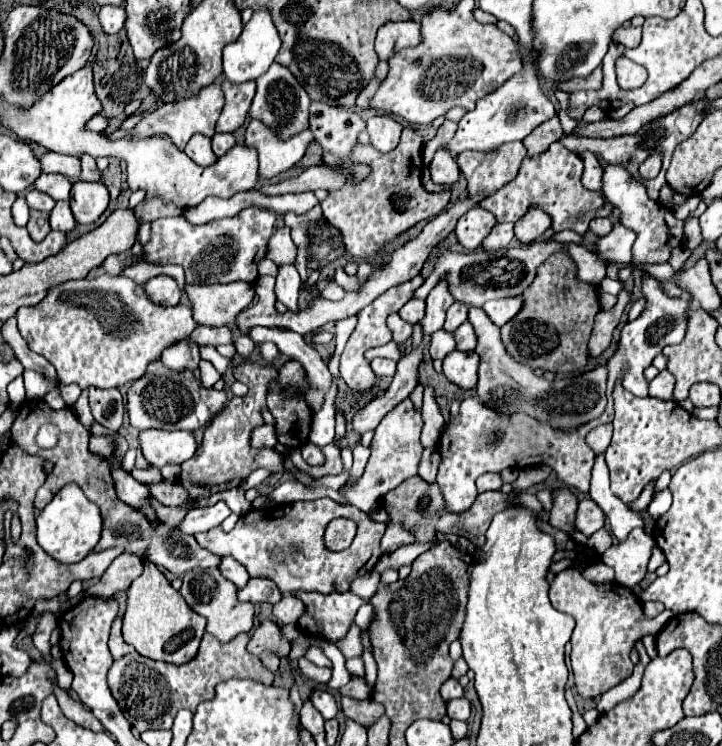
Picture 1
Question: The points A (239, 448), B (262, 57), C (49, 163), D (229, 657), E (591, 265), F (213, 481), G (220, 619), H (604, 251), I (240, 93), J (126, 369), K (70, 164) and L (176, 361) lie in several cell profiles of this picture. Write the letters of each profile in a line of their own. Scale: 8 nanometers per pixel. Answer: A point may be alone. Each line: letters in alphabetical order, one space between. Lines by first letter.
A F
B
C K
D
E
G
H
I
J
L

